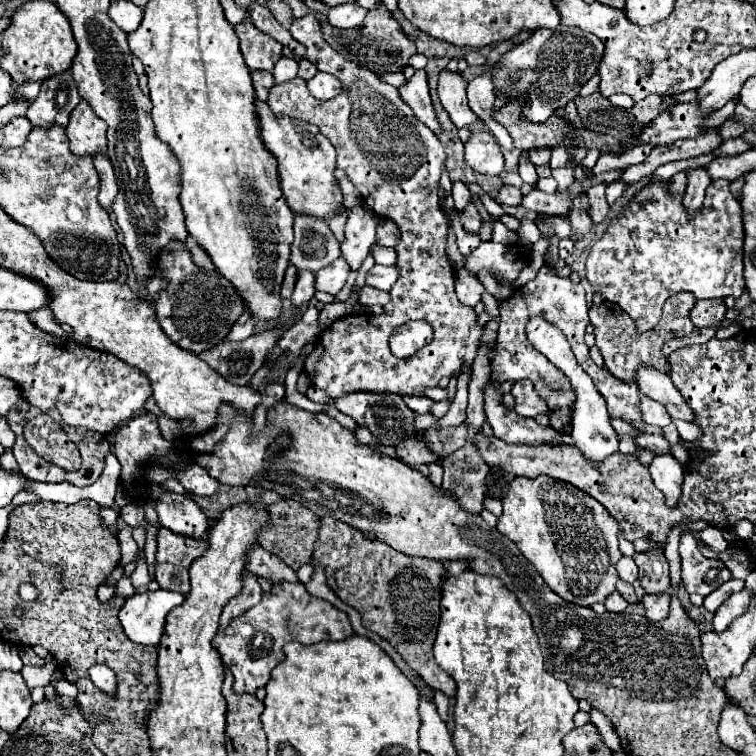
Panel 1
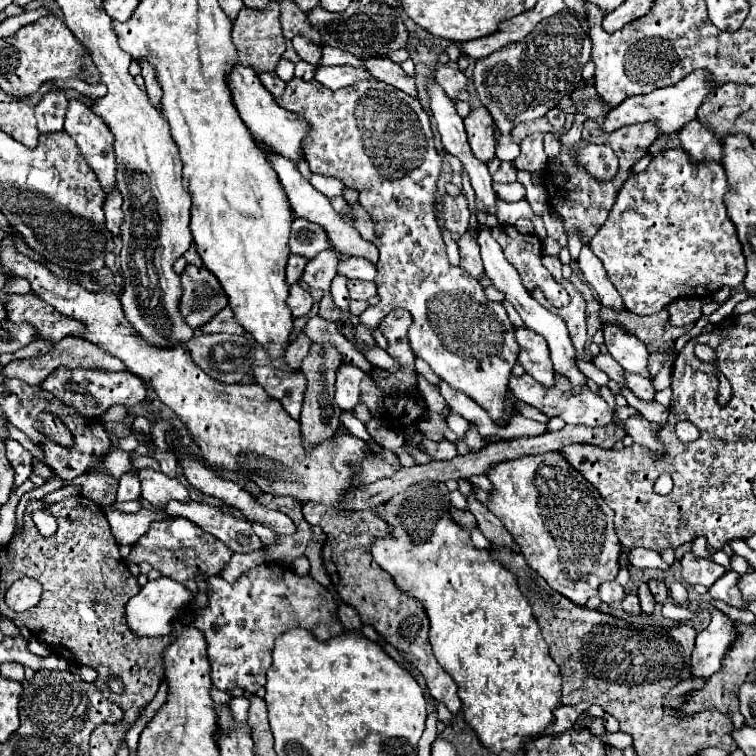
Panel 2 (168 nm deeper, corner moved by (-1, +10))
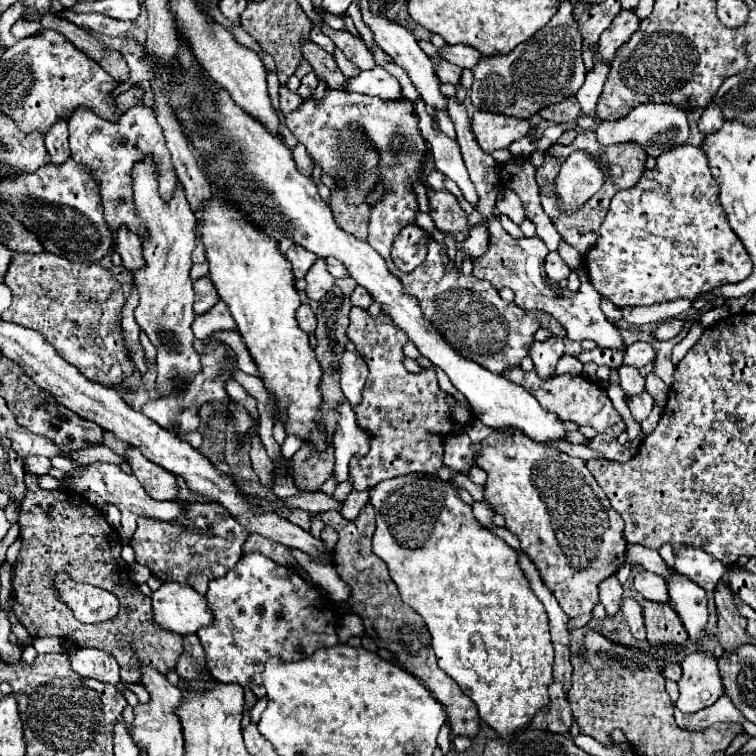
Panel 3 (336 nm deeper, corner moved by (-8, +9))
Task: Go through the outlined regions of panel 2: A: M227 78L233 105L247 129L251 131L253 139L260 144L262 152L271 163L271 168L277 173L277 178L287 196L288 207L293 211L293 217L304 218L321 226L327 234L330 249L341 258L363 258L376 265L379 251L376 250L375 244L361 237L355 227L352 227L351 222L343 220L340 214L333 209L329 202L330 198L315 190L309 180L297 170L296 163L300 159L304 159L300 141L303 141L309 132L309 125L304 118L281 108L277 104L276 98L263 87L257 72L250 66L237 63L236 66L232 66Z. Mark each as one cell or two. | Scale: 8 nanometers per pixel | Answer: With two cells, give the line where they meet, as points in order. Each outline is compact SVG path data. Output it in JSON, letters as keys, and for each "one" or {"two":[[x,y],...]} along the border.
{"A":{"two":[[261,146],[263,145],[269,150],[286,156],[295,163]]}}

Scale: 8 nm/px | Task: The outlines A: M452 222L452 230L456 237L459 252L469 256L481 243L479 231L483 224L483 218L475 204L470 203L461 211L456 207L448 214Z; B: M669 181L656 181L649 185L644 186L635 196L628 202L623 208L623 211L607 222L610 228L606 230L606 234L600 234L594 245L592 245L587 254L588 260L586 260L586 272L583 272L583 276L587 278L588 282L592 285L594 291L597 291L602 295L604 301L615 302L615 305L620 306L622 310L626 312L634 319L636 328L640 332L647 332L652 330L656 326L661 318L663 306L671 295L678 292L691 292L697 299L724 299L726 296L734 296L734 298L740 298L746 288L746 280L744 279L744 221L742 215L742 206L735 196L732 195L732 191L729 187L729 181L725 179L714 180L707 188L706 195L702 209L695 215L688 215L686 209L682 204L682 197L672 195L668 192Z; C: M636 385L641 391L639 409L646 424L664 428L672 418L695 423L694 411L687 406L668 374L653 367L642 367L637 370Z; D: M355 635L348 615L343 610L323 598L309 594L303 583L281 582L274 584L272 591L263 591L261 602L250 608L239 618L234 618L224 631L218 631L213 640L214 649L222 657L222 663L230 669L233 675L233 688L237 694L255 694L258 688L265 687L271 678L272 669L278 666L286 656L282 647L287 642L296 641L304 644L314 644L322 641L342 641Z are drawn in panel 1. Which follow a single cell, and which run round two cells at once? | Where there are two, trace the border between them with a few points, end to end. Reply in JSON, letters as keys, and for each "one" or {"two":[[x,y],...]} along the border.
{"A":{"two":[[461,211],[461,223],[469,231],[478,233]]},"B":"one","C":{"two":[[640,393],[644,393],[658,401],[672,417]]},"D":"one"}

